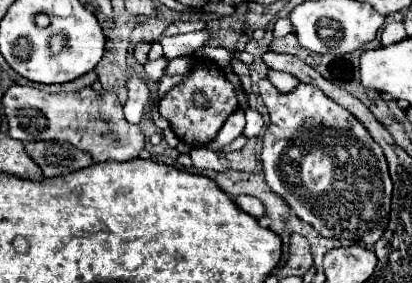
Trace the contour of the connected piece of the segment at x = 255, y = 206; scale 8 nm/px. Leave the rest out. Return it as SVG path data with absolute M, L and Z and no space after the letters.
M239 195L239 197L235 199L235 203L237 203L245 213L249 213L249 215L253 215L253 217L257 217L257 219L261 219L261 217L265 215L265 205L263 205L257 197L253 197L253 195Z

